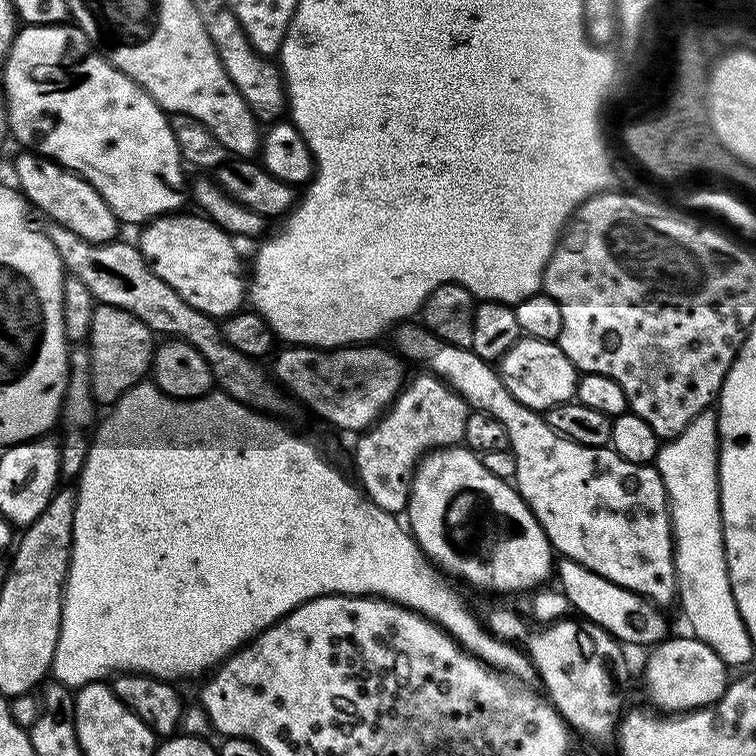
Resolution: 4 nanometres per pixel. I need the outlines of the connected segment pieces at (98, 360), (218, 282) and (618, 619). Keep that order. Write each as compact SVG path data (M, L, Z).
M100 304L96 307L87 343L90 345L92 353L92 396L95 398L97 405L115 405L116 401L121 400L133 386L141 383L149 375L154 355L152 339L154 339L152 329L147 328L134 314L109 304Z
M169 214L143 225L144 233L138 239L140 253L154 274L173 288L182 302L213 318L233 316L241 311L240 303L246 300L246 280L240 277L237 241L203 214L184 215Z
M561 559L554 568L555 579L560 579L558 588L569 600L571 607L581 617L592 620L599 628L604 628L621 645L648 644L655 646L669 635L668 624L659 607L646 596L626 590L606 578L602 578L594 570L582 566L573 560Z

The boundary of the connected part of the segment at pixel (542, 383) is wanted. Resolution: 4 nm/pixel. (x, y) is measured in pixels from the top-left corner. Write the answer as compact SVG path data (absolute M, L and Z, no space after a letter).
M521 338L505 356L500 357L498 371L506 390L510 390L518 402L541 414L559 404L569 403L576 395L578 369L572 365L570 358L566 358L559 343L550 340Z

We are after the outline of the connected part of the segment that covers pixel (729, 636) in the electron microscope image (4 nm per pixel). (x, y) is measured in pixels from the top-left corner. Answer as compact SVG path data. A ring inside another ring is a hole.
M705 414L703 416L696 416L686 426L686 430L682 430L682 434L673 436L671 440L661 443L660 451L657 452L654 461L654 467L660 473L664 489L668 495L668 511L672 518L672 543L674 545L672 550L672 557L674 558L674 566L676 567L676 594L678 597L678 605L684 611L684 616L688 619L688 624L692 627L691 635L695 639L704 641L713 650L714 654L718 654L718 658L722 658L722 662L726 666L733 666L732 664L748 664L752 660L752 648L754 648L754 641L748 636L746 626L742 622L742 618L736 609L734 602L734 594L730 586L730 578L728 577L728 563L726 562L726 554L724 553L724 527L722 526L722 518L720 517L720 433L716 426L716 416L712 414Z

